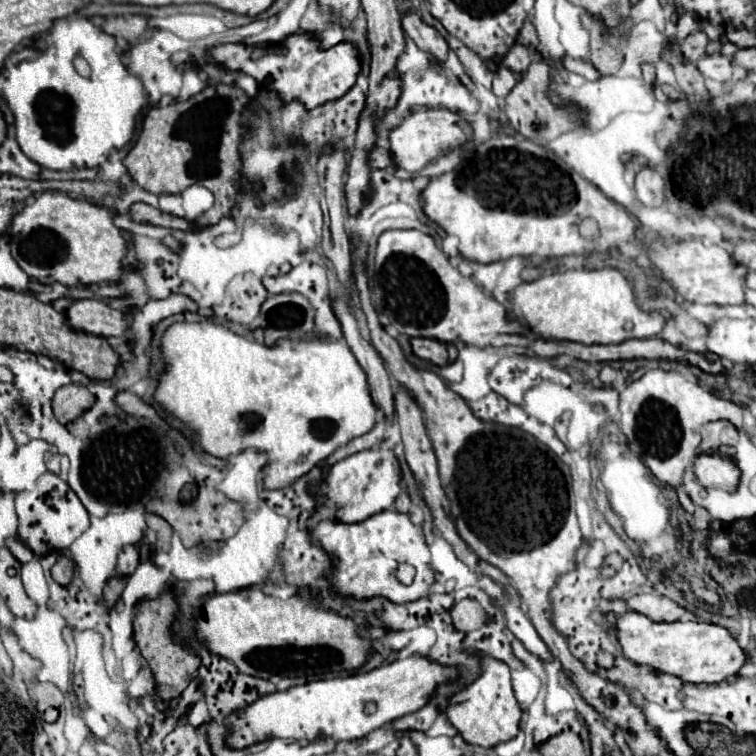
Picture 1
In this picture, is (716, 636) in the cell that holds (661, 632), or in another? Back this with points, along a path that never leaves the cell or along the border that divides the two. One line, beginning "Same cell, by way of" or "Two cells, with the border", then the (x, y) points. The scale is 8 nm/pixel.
Same cell, by way of (688, 643)

